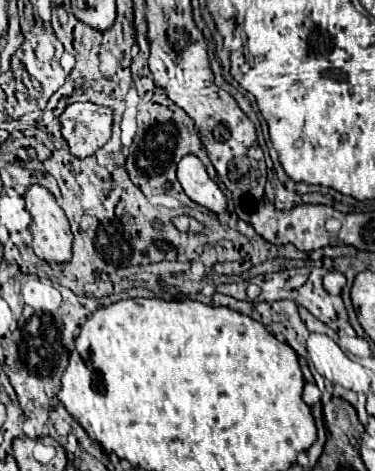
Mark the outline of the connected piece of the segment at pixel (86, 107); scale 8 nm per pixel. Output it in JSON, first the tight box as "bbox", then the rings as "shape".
{"bbox":[63,102,111,158],"shape":[[[77,102],[65,108],[63,126],[73,126],[73,144],[81,144],[81,158],[91,156],[111,136],[111,108],[91,102]]]}

